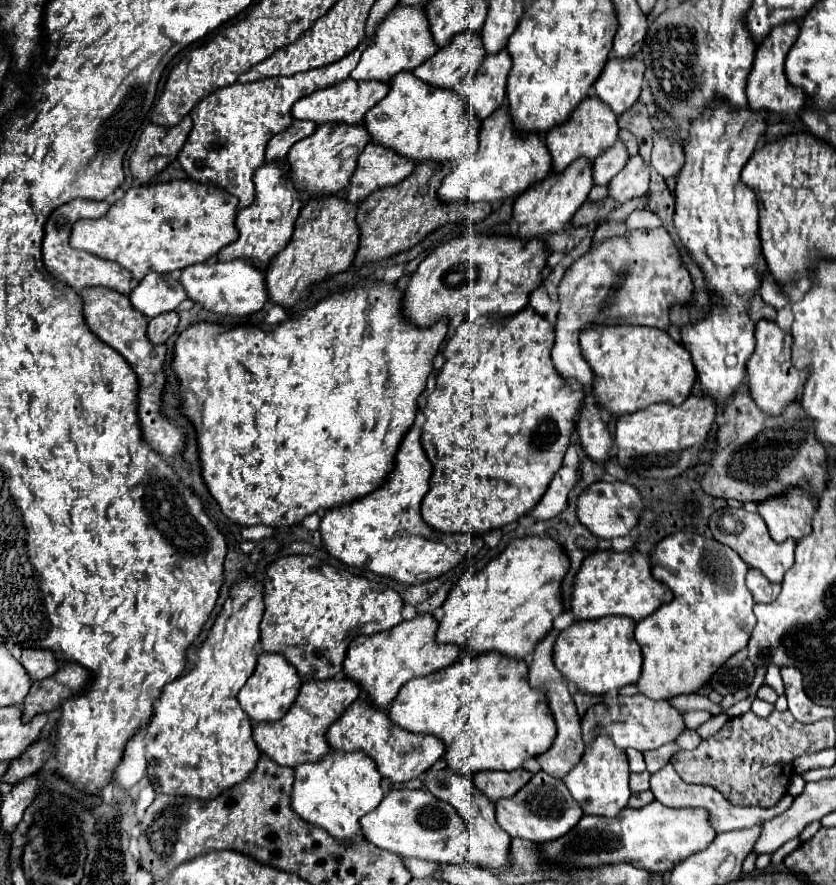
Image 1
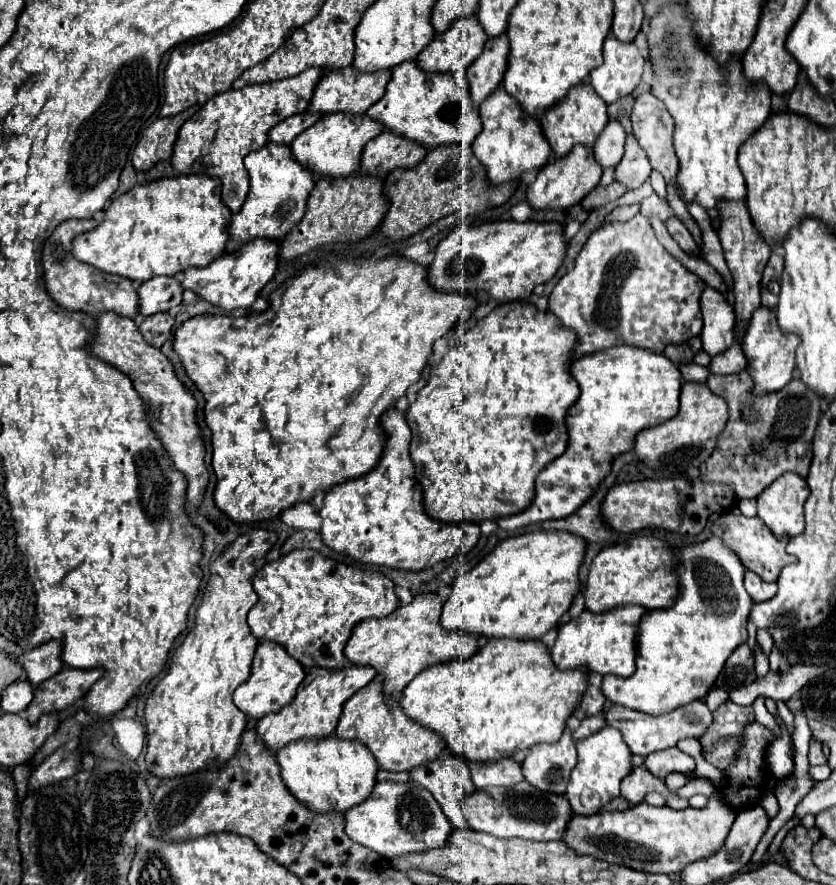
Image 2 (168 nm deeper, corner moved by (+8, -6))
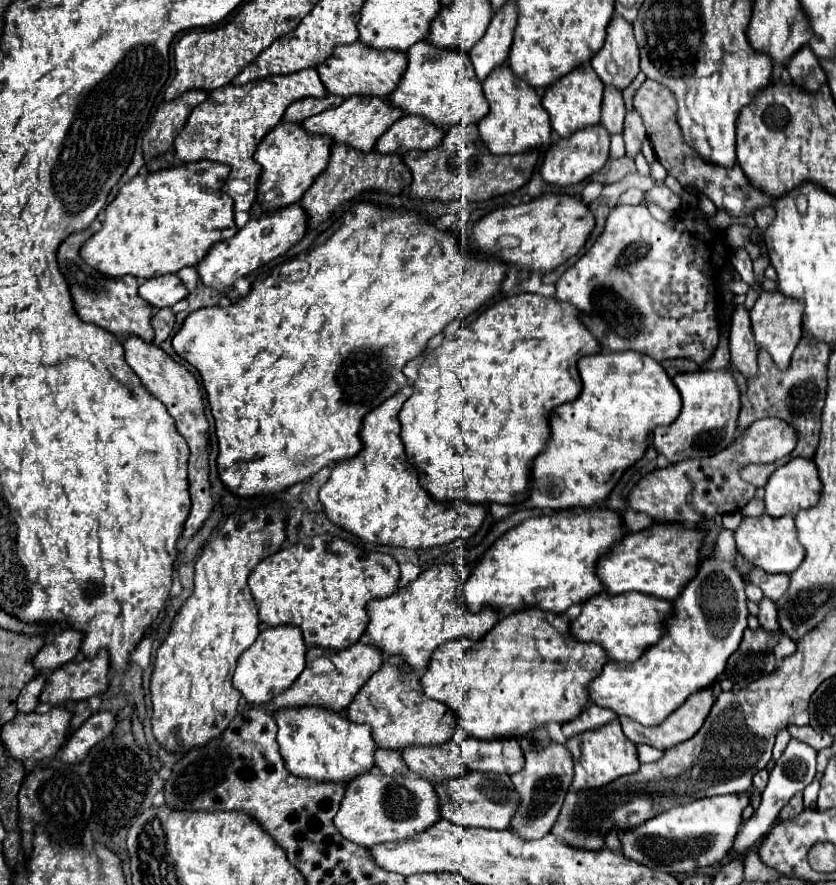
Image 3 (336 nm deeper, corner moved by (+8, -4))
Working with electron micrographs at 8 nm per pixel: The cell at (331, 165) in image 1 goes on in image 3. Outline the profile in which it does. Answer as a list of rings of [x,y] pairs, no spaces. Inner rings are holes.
[[[348,97],[340,107],[322,111],[320,115],[312,115],[312,119],[304,119],[302,125],[308,133],[320,133],[332,137],[336,143],[346,143],[350,147],[356,147],[360,151],[374,149],[380,135],[384,135],[394,121],[398,121],[404,113],[398,111],[398,107],[392,107],[388,99],[384,97]]]

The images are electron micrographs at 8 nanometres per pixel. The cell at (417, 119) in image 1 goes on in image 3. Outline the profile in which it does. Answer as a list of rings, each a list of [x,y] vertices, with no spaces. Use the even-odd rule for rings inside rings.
[[[416,43],[408,51],[408,69],[390,95],[390,103],[408,115],[422,115],[434,125],[448,129],[456,123],[478,123],[488,113],[488,101],[482,95],[482,85],[476,79],[472,61],[460,51],[436,51],[428,43]]]

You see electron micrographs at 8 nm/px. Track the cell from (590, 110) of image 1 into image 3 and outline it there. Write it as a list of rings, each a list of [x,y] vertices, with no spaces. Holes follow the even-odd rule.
[[[584,63],[584,67],[576,67],[576,71],[572,71],[572,75],[566,75],[564,79],[560,79],[560,83],[556,83],[556,87],[548,87],[548,91],[544,91],[542,105],[550,115],[552,129],[560,137],[568,137],[568,135],[580,131],[582,127],[600,123],[602,93],[604,93],[604,83],[600,83],[600,77],[592,71],[592,67],[588,63]]]

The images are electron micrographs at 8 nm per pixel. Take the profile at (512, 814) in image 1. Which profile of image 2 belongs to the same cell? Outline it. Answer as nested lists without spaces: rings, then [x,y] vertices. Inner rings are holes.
[[[528,781],[514,785],[512,789],[490,787],[476,791],[464,801],[464,815],[472,829],[494,835],[498,839],[530,839],[530,841],[558,841],[562,839],[568,821],[572,819],[570,803],[562,795],[544,793],[534,789]]]

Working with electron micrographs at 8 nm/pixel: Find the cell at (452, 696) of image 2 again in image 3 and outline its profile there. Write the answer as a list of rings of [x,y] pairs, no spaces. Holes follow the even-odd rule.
[[[524,611],[524,615],[506,615],[480,641],[452,639],[440,645],[422,677],[424,695],[448,705],[468,735],[476,739],[520,737],[546,723],[566,723],[580,715],[588,701],[588,683],[596,679],[608,661],[606,651],[594,643],[576,643],[568,635],[570,619],[566,615],[544,615],[542,611]]]

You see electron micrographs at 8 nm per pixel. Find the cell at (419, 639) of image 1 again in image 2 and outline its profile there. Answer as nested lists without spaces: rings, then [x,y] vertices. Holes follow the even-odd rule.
[[[416,595],[410,605],[398,607],[384,619],[360,621],[346,643],[344,655],[352,665],[372,667],[382,681],[384,695],[398,695],[402,689],[422,671],[432,665],[456,659],[472,657],[476,653],[478,637],[466,633],[448,633],[440,627],[442,601],[438,595]]]

